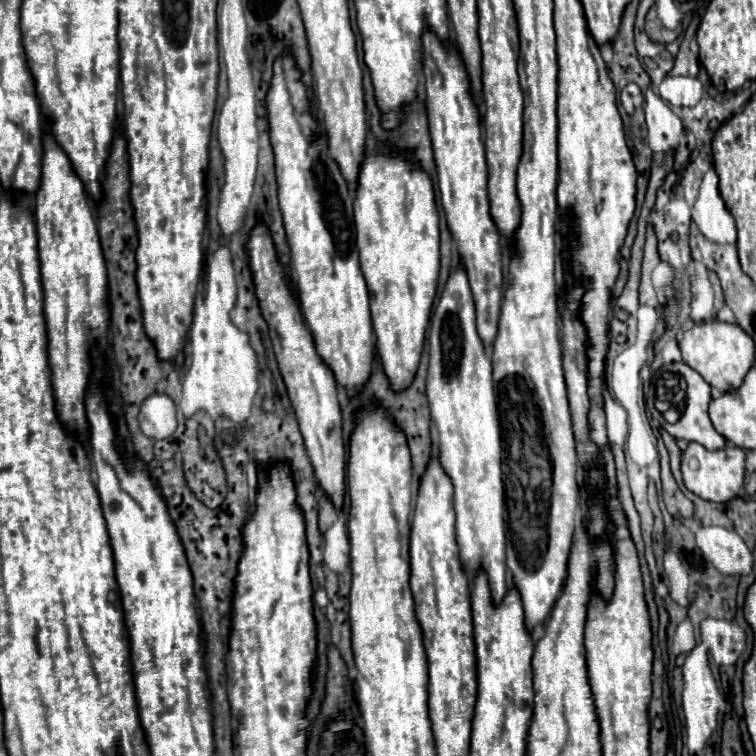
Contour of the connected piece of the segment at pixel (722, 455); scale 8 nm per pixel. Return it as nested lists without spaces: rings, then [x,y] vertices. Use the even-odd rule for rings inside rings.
[[[690,442],[688,448],[682,452],[682,478],[684,484],[690,492],[694,492],[696,496],[710,500],[710,502],[728,502],[732,500],[742,484],[744,484],[744,450],[738,446],[726,446],[722,450],[706,450],[704,446]]]

